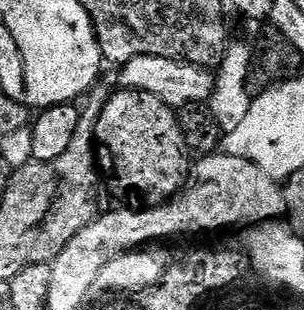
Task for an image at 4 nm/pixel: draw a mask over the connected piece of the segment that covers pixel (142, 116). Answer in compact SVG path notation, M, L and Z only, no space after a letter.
M113 90L96 122L96 141L112 158L112 175L121 193L128 195L129 208L162 205L180 194L189 182L188 170L194 163L188 160L190 152L177 112L166 101L158 101L154 93Z

